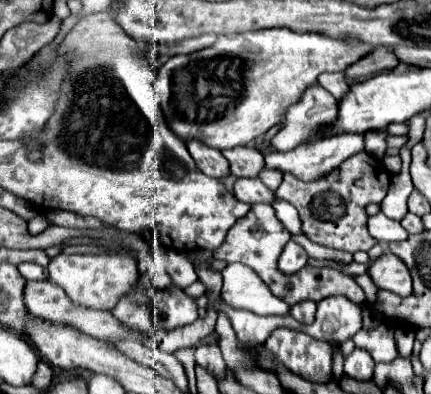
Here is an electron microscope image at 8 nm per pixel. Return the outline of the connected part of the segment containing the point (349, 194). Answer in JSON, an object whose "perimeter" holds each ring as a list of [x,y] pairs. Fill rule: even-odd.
{"perimeter":[[[358,153],[356,157],[348,157],[348,161],[344,161],[340,167],[314,181],[302,181],[296,175],[286,173],[282,185],[276,189],[276,197],[292,203],[298,209],[302,231],[312,243],[356,253],[368,251],[376,245],[366,229],[366,205],[380,203],[388,187],[390,175],[384,165],[370,153]]]}

